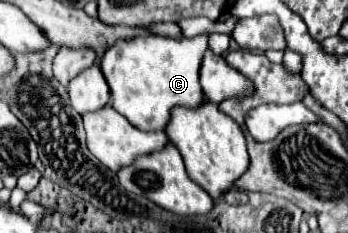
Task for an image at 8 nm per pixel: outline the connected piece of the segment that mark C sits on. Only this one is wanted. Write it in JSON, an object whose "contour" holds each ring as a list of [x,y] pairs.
{"contour":[[[208,33],[196,35],[192,39],[170,39],[152,35],[118,41],[102,57],[102,73],[110,83],[110,93],[114,99],[112,107],[142,131],[164,131],[166,125],[170,123],[174,107],[202,107],[206,103],[206,95],[200,87],[200,67],[206,49],[208,49]]]}

